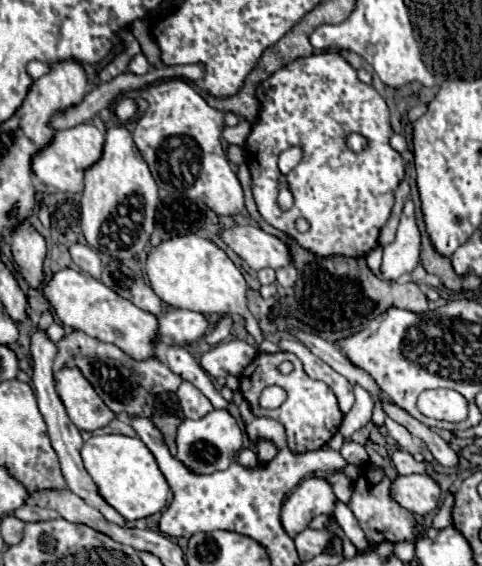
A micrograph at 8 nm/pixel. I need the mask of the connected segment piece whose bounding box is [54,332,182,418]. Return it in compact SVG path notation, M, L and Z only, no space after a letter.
M72 332L70 336L64 336L56 344L56 348L58 348L58 352L54 358L54 370L60 370L64 366L78 366L82 370L82 374L94 386L98 396L104 400L104 404L116 416L152 418L156 396L178 390L178 386L182 382L176 374L170 372L170 368L162 360L158 360L158 358L134 360L132 356L122 352L118 346L90 338L84 332Z

